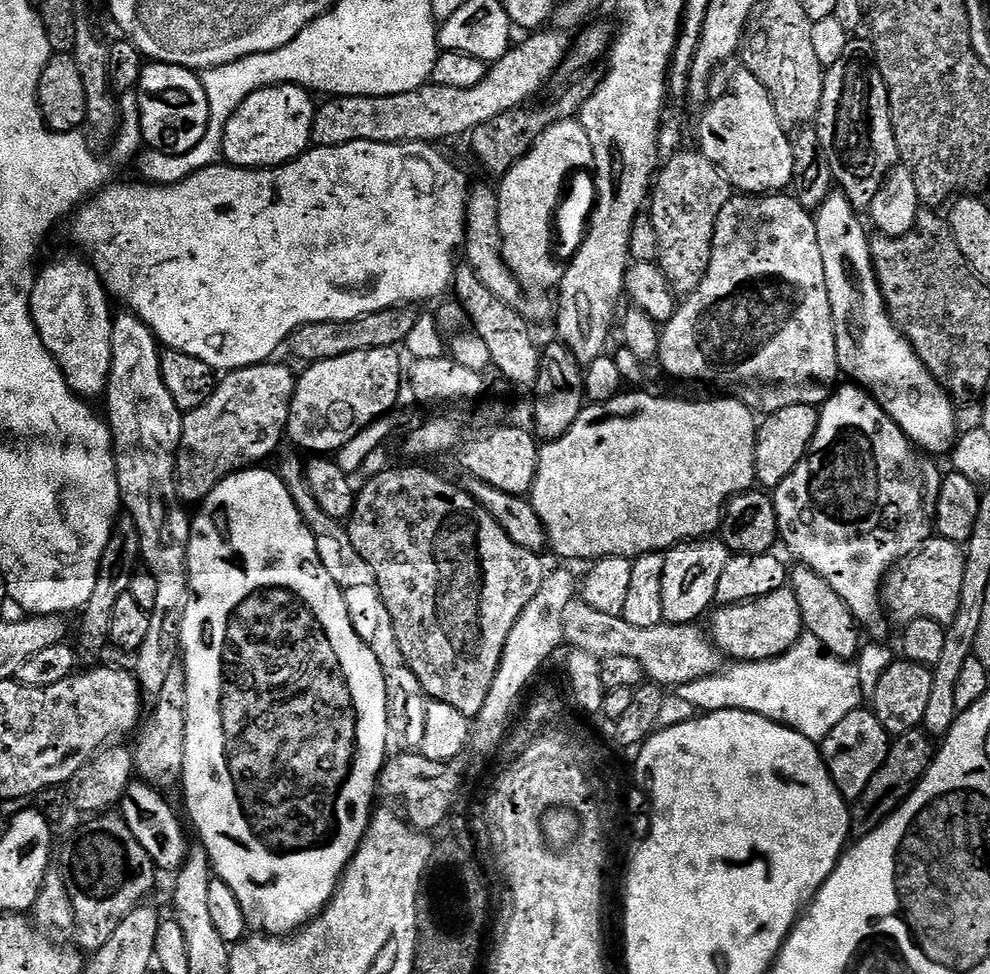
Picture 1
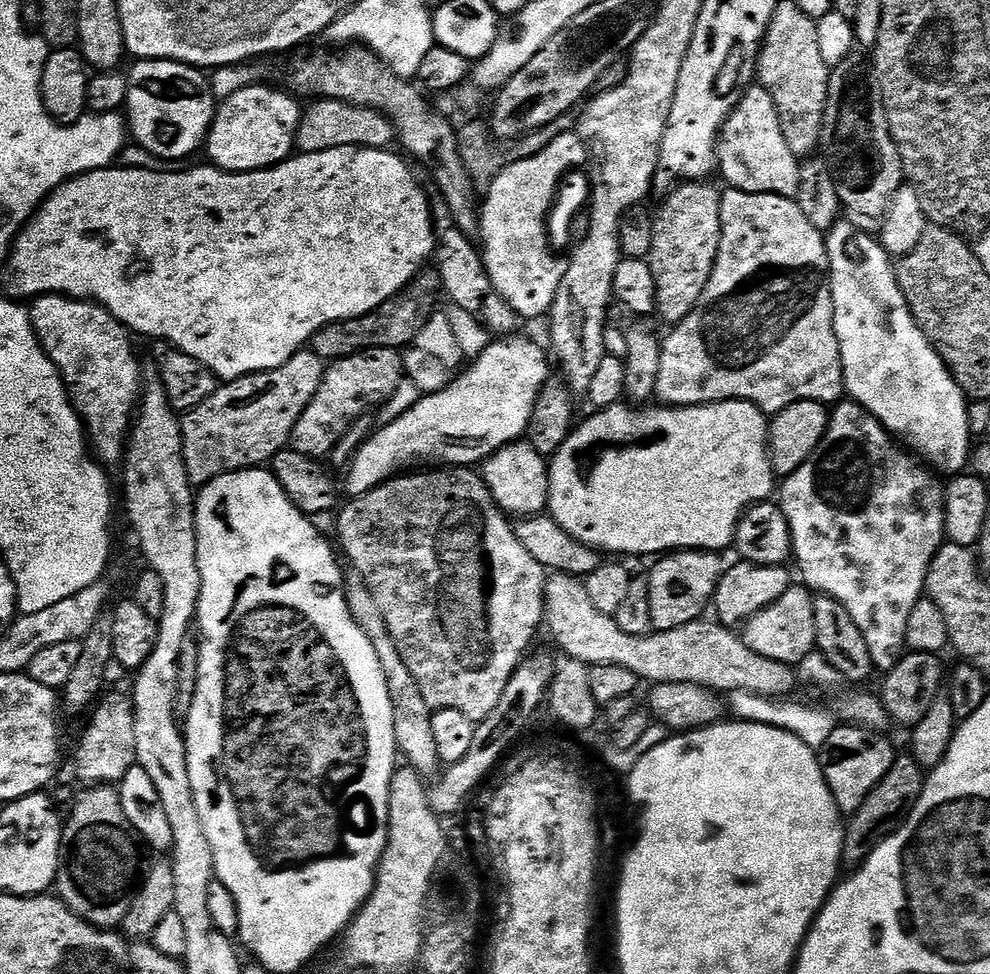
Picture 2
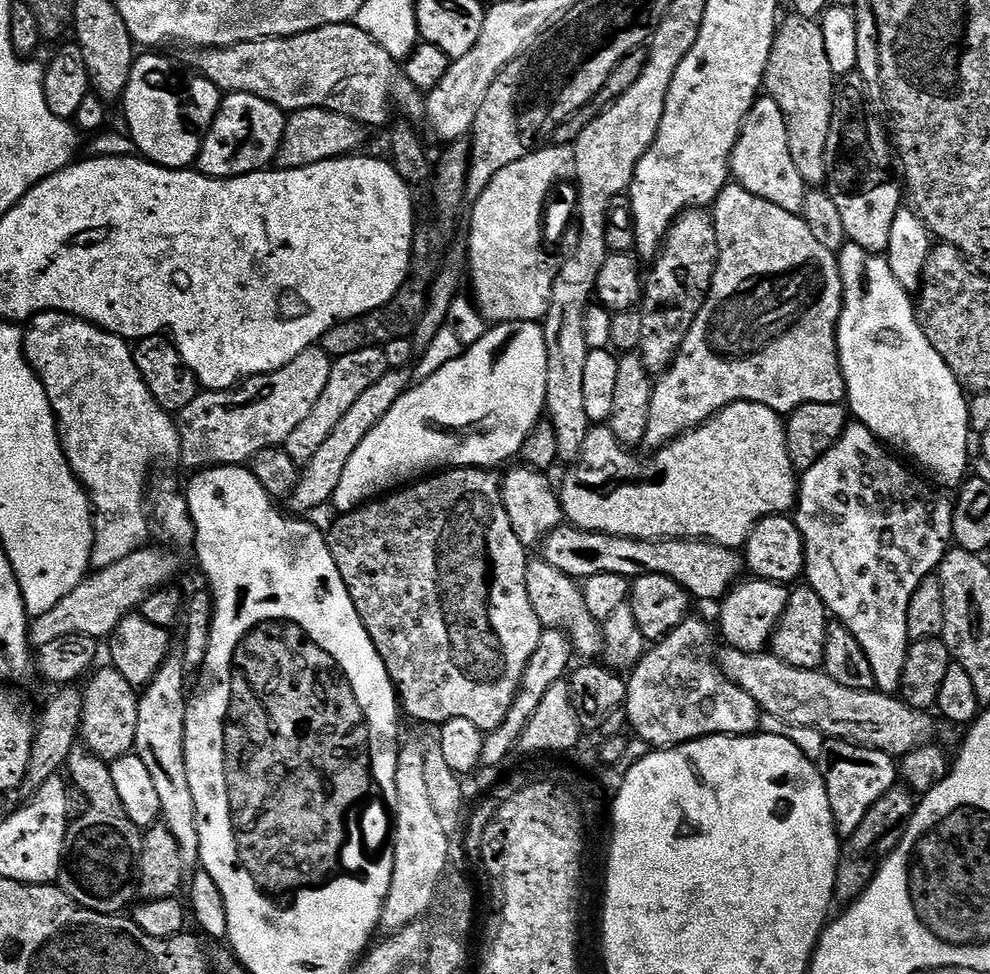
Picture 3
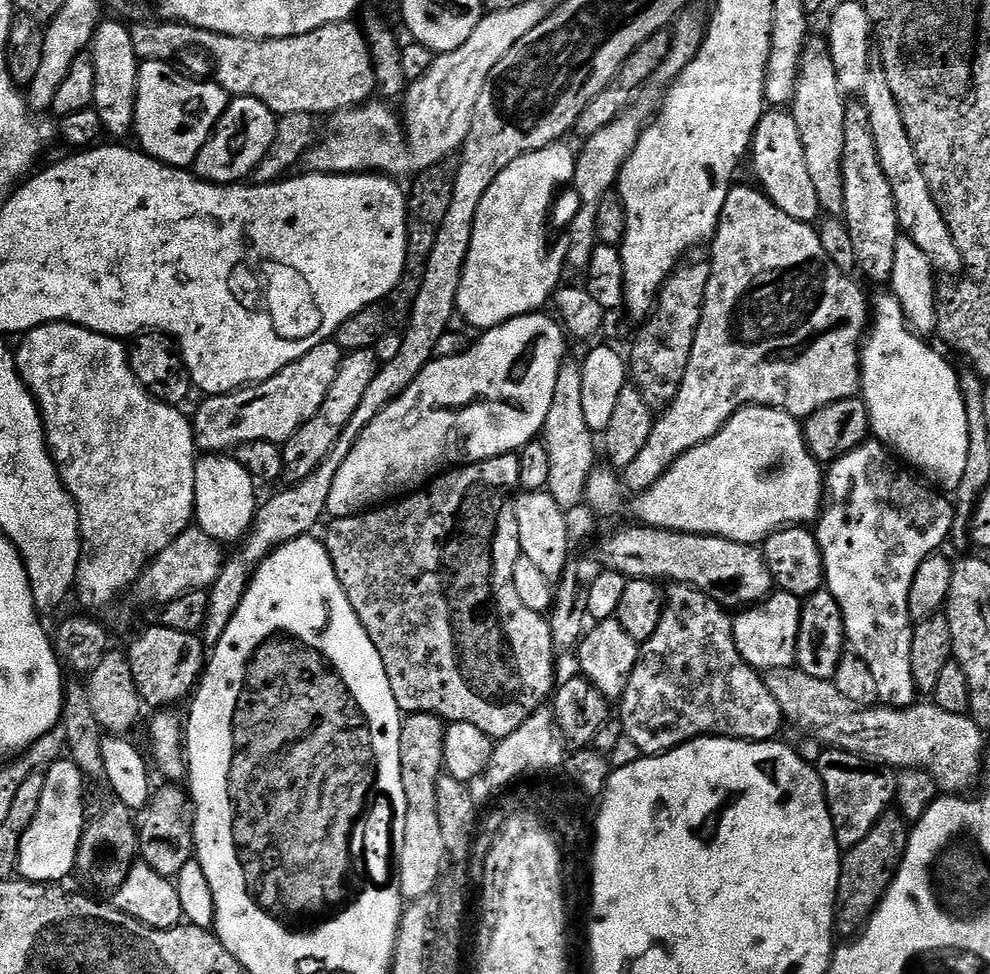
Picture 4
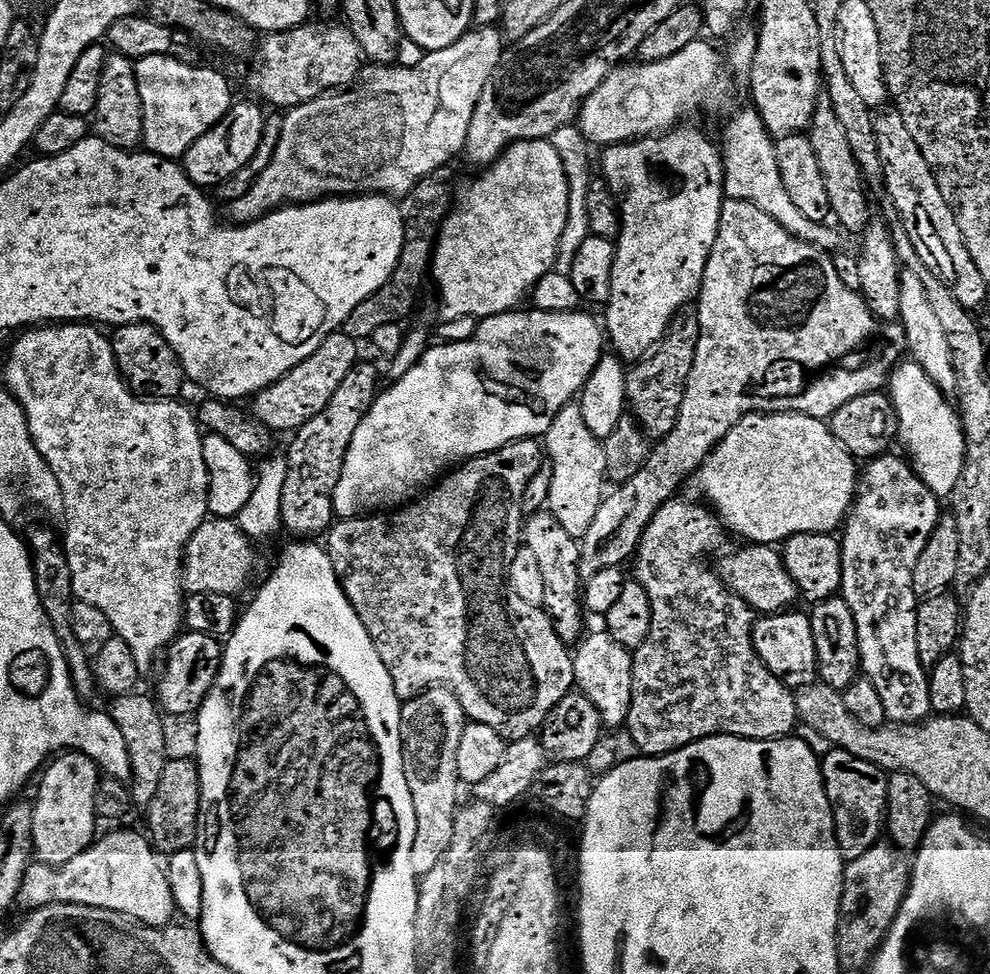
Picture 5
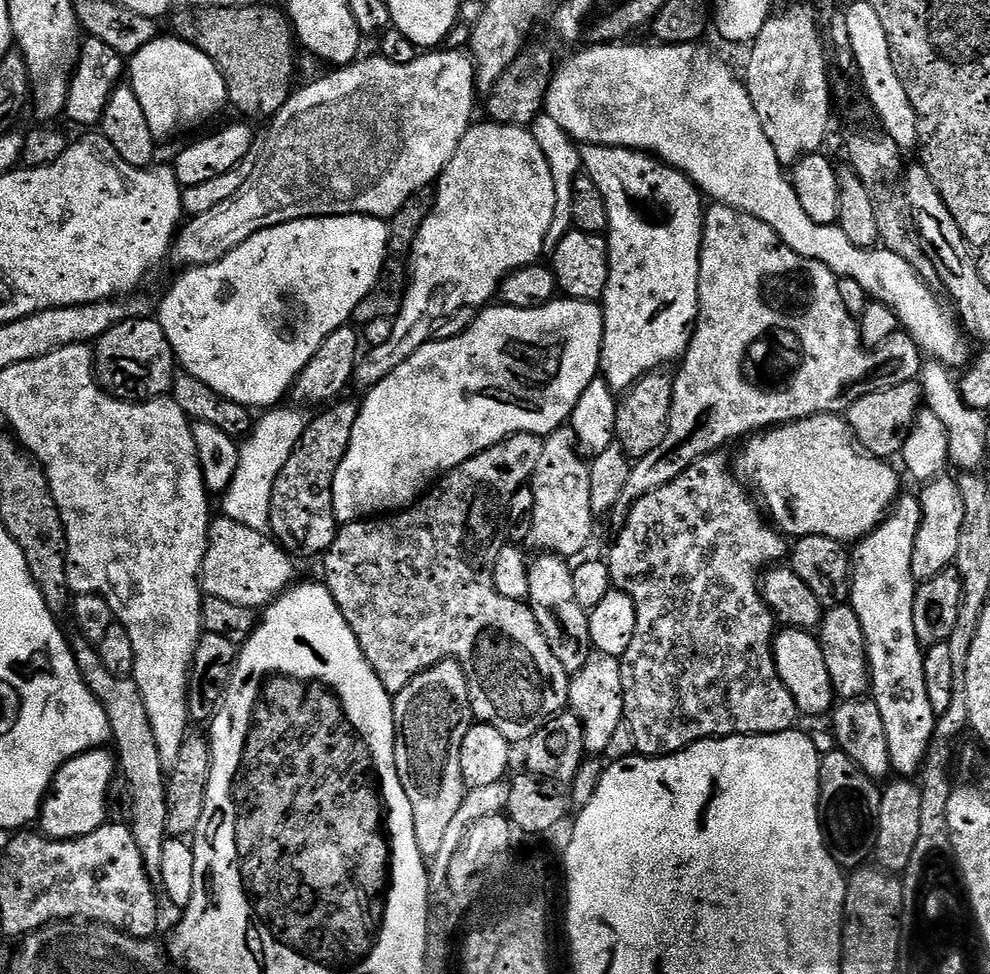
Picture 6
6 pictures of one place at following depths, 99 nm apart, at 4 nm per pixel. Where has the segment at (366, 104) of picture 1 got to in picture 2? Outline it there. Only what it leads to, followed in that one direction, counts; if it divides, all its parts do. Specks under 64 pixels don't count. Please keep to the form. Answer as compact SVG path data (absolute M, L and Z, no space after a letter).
M316 100L309 109L301 113L298 134L296 135L297 149L302 153L321 153L322 150L340 149L342 146L356 146L357 148L388 148L391 141L395 141L395 128L392 121L382 112L373 108L356 107L340 100Z

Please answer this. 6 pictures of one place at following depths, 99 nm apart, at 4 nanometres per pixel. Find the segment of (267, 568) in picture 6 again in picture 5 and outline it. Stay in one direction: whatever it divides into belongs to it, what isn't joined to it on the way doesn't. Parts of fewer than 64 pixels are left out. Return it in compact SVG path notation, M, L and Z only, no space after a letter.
M209 518L190 538L184 547L182 579L185 593L209 592L223 596L239 597L252 580L256 568L256 552L253 541L248 538L237 521L232 518Z

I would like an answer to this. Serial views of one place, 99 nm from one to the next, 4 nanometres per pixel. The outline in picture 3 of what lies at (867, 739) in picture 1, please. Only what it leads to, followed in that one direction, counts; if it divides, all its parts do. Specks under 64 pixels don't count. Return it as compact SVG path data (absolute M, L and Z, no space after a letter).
M825 739L818 767L824 779L826 794L830 798L836 835L841 838L854 834L854 830L858 830L862 823L862 818L866 818L870 806L874 806L874 802L878 802L878 798L886 794L886 790L895 788L898 784L898 764L893 757L873 748L851 744L848 740Z

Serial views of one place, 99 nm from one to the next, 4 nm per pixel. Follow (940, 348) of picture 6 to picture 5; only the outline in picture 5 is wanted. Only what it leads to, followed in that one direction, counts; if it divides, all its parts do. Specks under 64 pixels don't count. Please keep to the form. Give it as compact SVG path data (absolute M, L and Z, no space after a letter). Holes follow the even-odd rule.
M704 38L661 61L625 62L580 105L578 127L593 145L627 144L646 136L663 134L679 125L683 116L699 108L712 108L724 100L726 64ZM748 106L745 112L736 112L729 118L728 125L724 128L722 159L724 162L724 195L727 199L750 202L758 206L758 210L770 214L770 218L774 218L778 226L782 226L787 232L806 241L807 244L813 244L815 248L823 248L829 254L835 253L841 247L841 233L835 227L832 229L828 228L827 223L810 222L810 218L805 218L802 210L794 206L790 194L786 194L786 186L782 186L782 174L778 170L773 137L757 114L755 107Z

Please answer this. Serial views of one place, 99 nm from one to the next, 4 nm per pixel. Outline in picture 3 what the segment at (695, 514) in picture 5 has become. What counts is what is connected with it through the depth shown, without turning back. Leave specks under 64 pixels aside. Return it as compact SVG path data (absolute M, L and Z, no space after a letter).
M689 618L665 636L653 643L644 653L644 657L631 669L627 677L628 728L639 739L647 742L656 750L675 748L678 744L689 744L692 740L701 740L703 736L751 736L761 727L762 713L758 702L742 690L734 681L728 680L715 659L707 660L702 653L714 636L714 628L704 620Z

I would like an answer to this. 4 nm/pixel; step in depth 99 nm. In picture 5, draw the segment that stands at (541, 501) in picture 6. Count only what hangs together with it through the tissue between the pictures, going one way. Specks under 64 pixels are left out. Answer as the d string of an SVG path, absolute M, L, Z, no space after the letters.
M579 403L567 404L550 422L550 430L542 437L542 448L546 453L547 467L552 469L550 478L550 490L548 494L547 511L551 512L556 523L562 531L577 538L584 536L586 530L590 530L590 522L594 522L594 514L598 514L598 506L604 501L606 495L606 450L603 443L596 439L594 434L586 427L582 419L582 410Z

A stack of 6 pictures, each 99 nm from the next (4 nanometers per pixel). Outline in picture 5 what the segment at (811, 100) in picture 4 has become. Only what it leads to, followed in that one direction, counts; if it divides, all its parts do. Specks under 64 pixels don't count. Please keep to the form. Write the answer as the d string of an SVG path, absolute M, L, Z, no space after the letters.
M821 99L816 105L806 135L810 146L814 146L814 155L818 158L822 178L826 178L826 195L830 198L832 207L831 219L837 220L835 223L845 233L848 231L862 234L867 230L872 216L868 210L866 177L860 173L860 167L854 158L854 150L850 150L850 142L846 139L846 129L842 127L842 122L838 122L838 114L834 114L828 99Z

